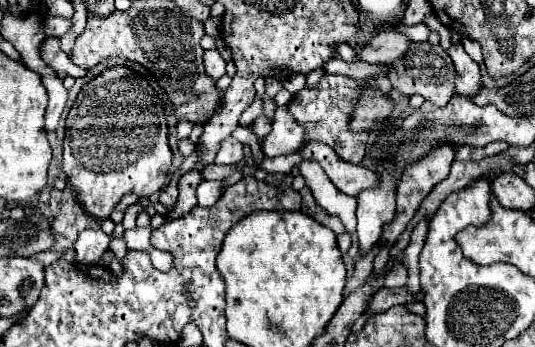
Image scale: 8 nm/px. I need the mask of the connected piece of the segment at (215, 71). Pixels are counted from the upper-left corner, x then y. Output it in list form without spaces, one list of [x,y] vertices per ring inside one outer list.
[[[217,49],[213,51],[205,51],[205,71],[211,79],[221,79],[225,75],[225,61],[223,57],[219,55]]]

